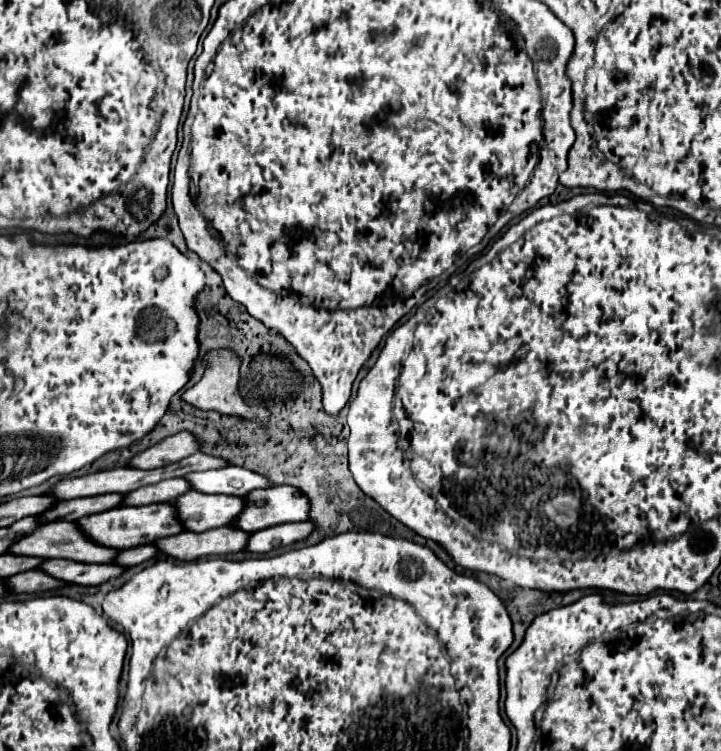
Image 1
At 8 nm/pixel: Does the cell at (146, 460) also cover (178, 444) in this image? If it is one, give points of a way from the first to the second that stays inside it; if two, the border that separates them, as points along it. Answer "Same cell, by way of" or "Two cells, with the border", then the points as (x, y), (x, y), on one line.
Same cell, by way of (161, 453)

